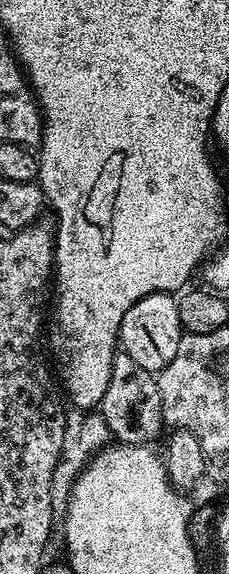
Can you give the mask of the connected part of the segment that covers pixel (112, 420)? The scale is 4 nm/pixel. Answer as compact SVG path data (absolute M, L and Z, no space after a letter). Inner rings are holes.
M119 350L113 355L111 378L107 382L107 394L103 394L99 411L107 422L110 433L121 444L152 445L152 440L160 434L161 428L163 429L157 376L143 370L143 366L139 366L139 362L131 358L131 354Z

